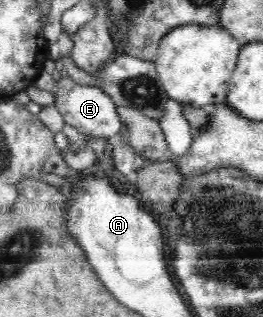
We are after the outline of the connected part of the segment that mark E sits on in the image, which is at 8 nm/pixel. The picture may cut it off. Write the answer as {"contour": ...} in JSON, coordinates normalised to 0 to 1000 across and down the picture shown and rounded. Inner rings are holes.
{"contour":[[[167,224],[148,233],[129,268],[148,274],[148,281],[194,290],[209,303],[205,334],[243,369],[247,388],[289,401],[300,416],[323,423],[335,435],[395,432],[433,442],[456,420],[468,385],[445,363],[441,338],[449,331],[376,274],[293,265],[243,230],[209,259],[194,237]]]}

